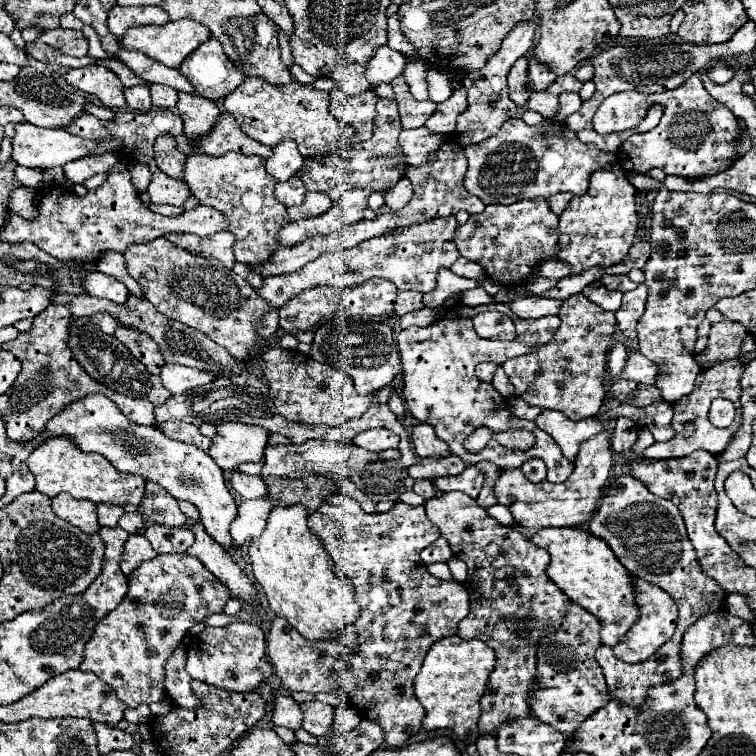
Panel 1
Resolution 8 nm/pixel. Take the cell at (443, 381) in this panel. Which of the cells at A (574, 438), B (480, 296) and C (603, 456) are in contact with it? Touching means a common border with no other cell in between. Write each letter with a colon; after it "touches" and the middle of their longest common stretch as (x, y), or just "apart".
A: touches (554, 441)
B: touches (475, 305)
C: touches (562, 481)

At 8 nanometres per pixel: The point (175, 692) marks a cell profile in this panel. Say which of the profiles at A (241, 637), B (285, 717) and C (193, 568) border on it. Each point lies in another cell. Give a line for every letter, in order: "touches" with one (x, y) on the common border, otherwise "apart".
A: touches (186, 661)
B: apart
C: touches (165, 669)

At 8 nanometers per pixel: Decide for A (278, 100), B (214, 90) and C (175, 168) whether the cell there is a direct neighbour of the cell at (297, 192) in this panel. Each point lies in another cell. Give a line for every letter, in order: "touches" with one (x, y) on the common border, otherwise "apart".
A: apart
B: apart
C: apart

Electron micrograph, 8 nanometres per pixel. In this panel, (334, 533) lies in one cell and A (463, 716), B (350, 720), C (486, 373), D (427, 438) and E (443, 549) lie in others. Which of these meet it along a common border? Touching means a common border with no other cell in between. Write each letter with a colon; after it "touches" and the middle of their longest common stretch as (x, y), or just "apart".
A: touches (417, 674)
B: touches (354, 710)
C: apart
D: apart
E: touches (423, 550)

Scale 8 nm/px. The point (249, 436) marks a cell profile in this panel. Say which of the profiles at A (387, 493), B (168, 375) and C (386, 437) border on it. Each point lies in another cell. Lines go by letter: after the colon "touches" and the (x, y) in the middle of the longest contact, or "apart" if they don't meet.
A: touches (263, 452)
B: apart
C: apart

